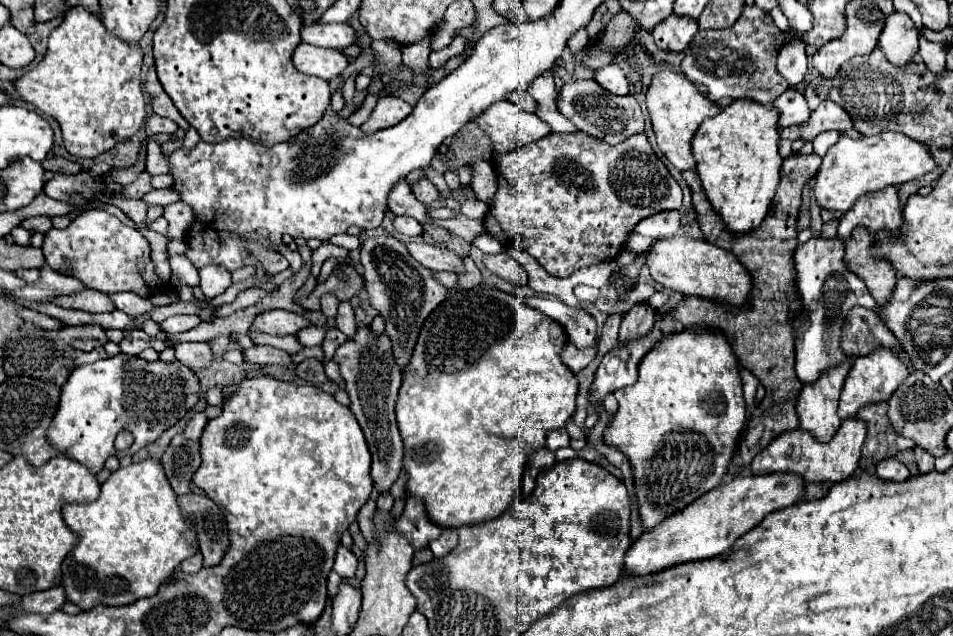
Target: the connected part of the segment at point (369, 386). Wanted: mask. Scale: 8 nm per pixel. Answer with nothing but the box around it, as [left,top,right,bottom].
[333,325,403,493]

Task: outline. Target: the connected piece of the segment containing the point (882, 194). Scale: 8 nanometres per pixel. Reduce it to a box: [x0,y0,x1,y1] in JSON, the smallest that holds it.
[839,187,903,241]

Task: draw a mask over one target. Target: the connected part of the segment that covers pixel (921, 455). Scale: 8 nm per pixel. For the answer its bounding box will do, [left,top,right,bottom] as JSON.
[915,447,935,473]

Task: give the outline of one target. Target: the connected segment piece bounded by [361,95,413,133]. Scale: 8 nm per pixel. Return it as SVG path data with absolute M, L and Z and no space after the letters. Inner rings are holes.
M389 95L389 97L381 97L373 109L373 115L369 117L369 121L365 121L361 125L361 129L365 133L375 133L379 129L387 129L393 127L397 123L401 123L407 115L411 115L413 107L409 103L405 103L403 99Z

